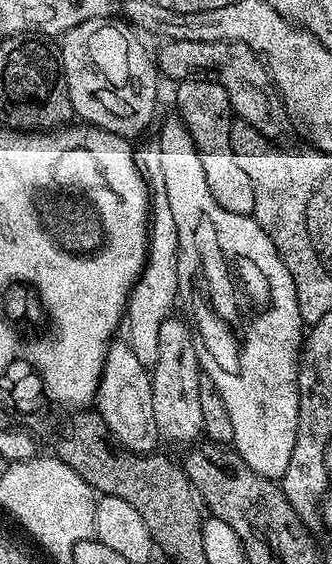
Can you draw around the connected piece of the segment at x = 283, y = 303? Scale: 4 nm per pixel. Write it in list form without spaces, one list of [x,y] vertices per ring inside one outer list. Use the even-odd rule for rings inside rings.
[[[173,117],[159,128],[156,149],[157,173],[167,193],[178,233],[177,268],[186,268],[188,264],[190,268],[198,268],[200,258],[216,256],[211,254],[216,252],[216,246],[220,256],[248,256],[244,262],[246,290],[258,304],[264,304],[264,310],[256,308],[256,312],[262,316],[260,322],[264,322],[258,326],[266,326],[268,336],[260,336],[256,346],[248,346],[246,360],[250,362],[250,372],[242,370],[236,376],[220,376],[218,380],[222,386],[218,392],[231,418],[233,449],[257,474],[278,480],[288,468],[298,431],[298,363],[304,341],[304,323],[294,281],[278,249],[251,215],[228,212],[228,208],[216,204],[196,144],[181,117]]]

